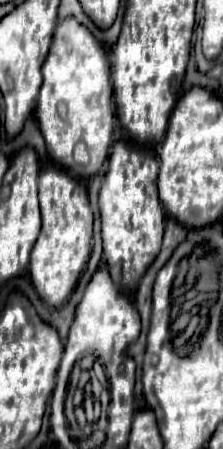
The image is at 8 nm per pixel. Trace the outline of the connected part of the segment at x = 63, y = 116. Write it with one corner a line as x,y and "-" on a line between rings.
75,19
57,23
51,51
43,65
43,85
37,103
37,123
51,159
71,175
91,179
103,167
113,143
111,69
103,47

